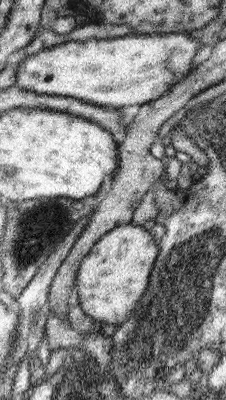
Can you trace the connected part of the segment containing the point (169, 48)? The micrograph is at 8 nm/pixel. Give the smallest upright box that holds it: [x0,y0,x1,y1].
[16,33,202,109]

